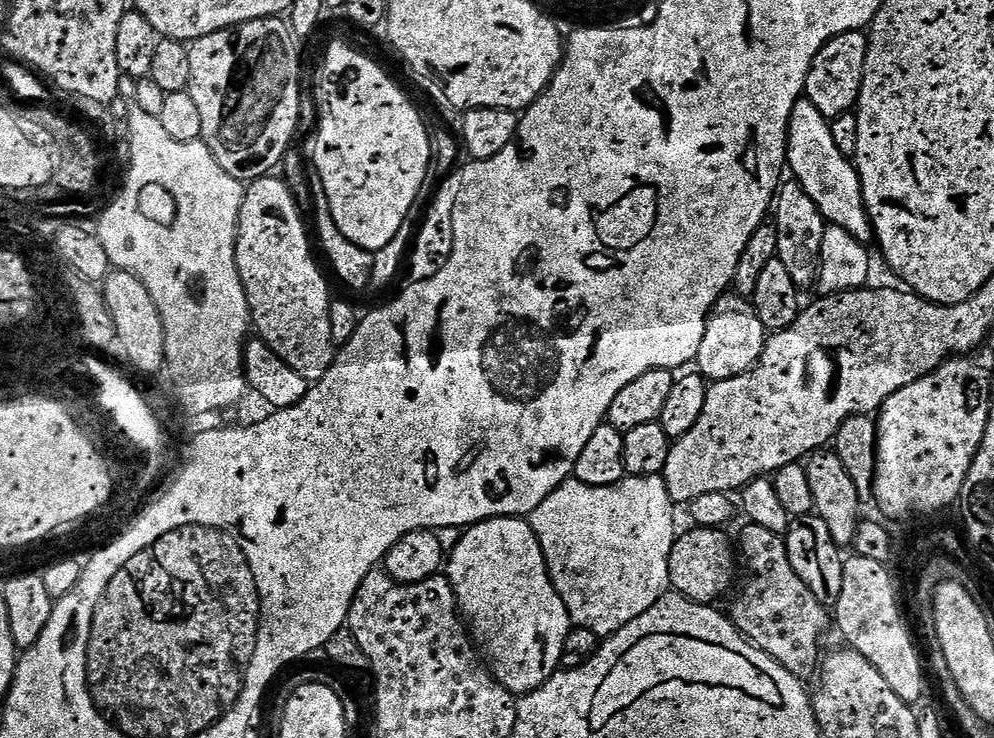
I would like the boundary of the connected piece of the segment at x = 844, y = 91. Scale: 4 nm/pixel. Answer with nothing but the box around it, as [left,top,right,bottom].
[804,31,870,118]

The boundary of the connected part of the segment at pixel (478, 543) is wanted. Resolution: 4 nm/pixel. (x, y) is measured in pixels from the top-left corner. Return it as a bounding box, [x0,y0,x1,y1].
[446,516,570,694]

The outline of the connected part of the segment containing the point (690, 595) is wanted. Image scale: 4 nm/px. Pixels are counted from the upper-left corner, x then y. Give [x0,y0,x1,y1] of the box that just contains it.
[669,527,737,606]

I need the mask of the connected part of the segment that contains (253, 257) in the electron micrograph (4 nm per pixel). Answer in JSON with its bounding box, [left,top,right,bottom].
[236,174,338,382]

